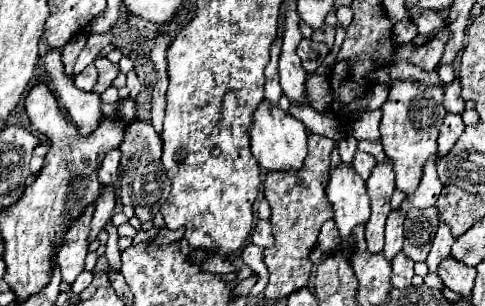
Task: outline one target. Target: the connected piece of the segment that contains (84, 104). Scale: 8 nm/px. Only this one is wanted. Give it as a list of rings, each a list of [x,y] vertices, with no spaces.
[[[48,49],[40,55],[46,69],[46,81],[54,95],[60,99],[70,119],[80,127],[82,135],[92,133],[102,119],[100,97],[96,93],[84,93],[74,85],[74,77],[66,75],[62,63],[62,49]]]

